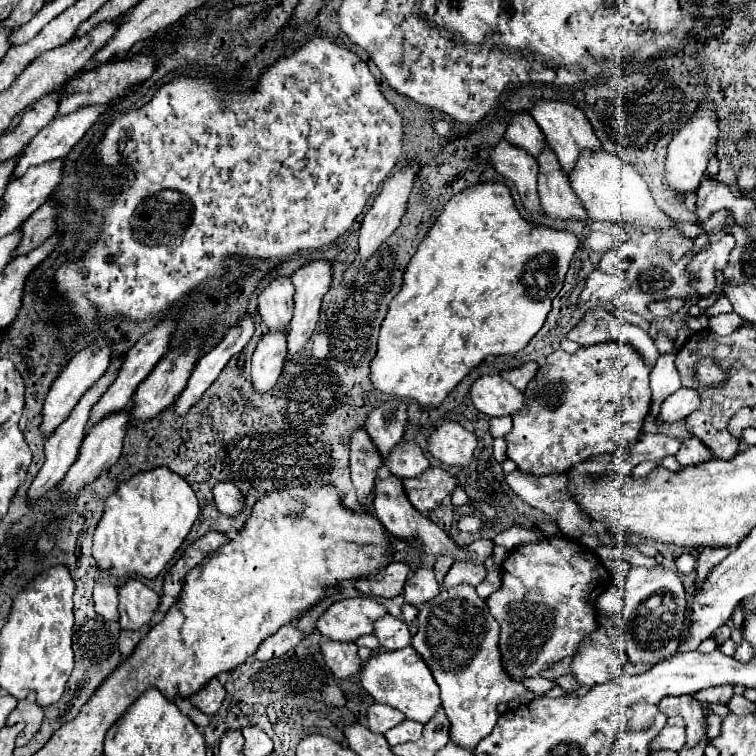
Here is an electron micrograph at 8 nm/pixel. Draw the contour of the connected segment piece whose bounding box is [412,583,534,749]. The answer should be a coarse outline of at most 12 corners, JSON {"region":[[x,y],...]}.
{"region":[[468,583],[418,607],[412,647],[450,739],[474,749],[498,703],[530,701]]}

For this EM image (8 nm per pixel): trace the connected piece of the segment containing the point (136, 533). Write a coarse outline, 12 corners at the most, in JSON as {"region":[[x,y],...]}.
{"region":[[168,467],[104,501],[94,559],[154,579],[198,513]]}

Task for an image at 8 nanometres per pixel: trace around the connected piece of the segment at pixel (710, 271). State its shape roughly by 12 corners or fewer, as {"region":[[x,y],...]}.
{"region":[[722,235],[692,257],[692,287],[714,289],[714,271],[724,269],[734,237]]}

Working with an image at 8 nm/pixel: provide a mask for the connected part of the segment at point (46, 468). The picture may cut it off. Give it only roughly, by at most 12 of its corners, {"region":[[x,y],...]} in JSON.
{"region":[[124,355],[80,397],[46,439],[30,497],[50,491],[78,459],[90,409],[118,375]]}

